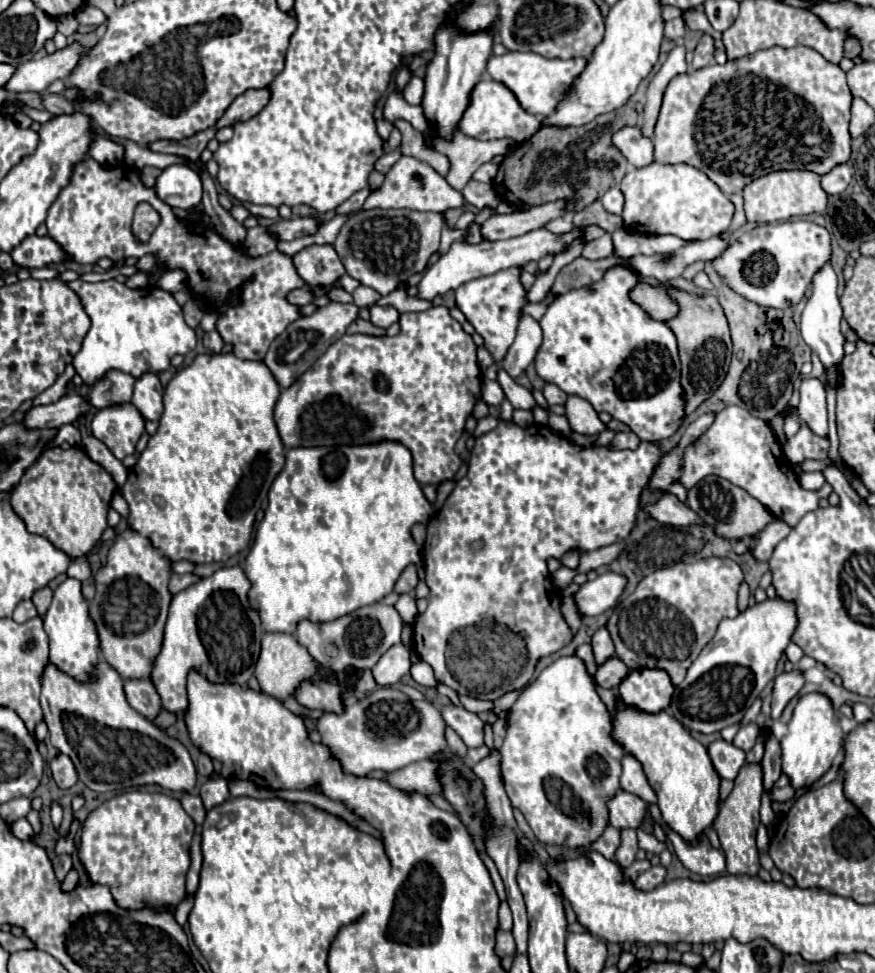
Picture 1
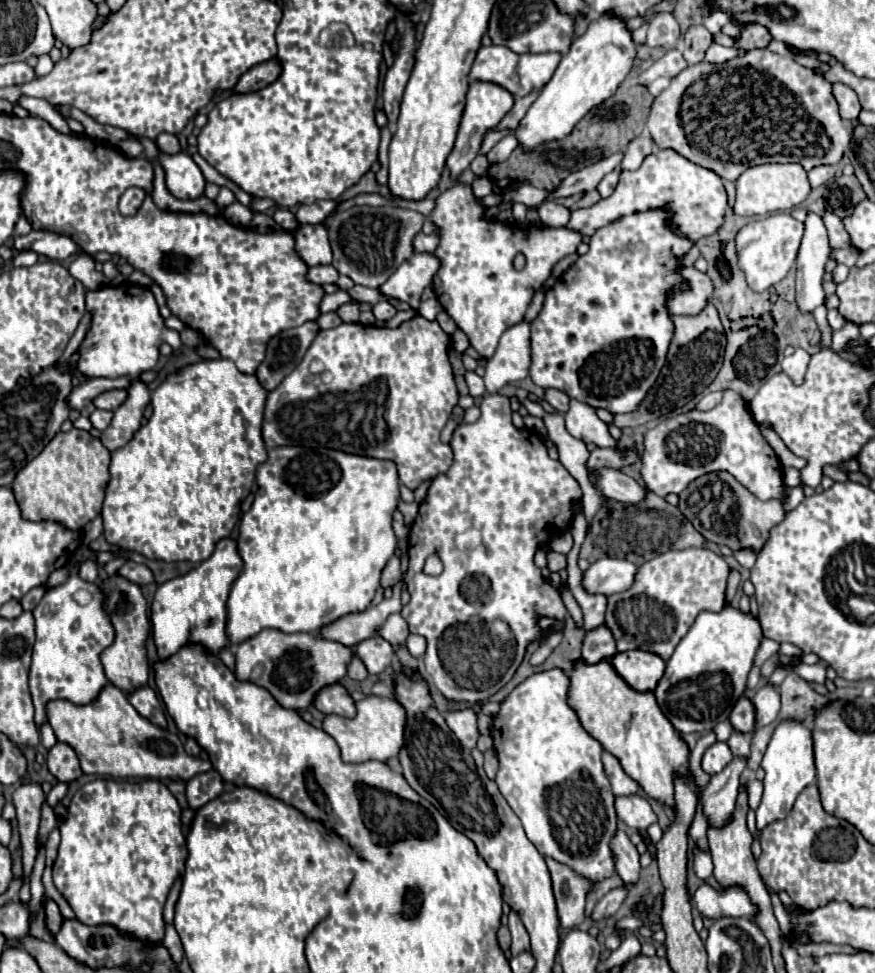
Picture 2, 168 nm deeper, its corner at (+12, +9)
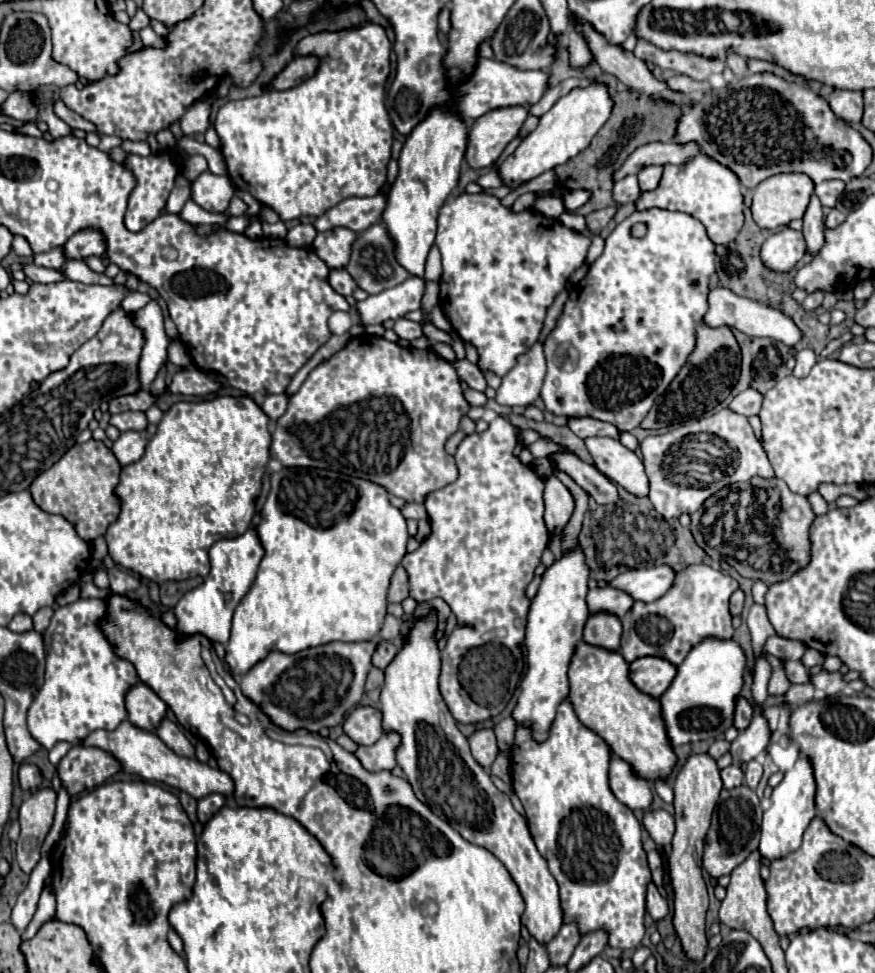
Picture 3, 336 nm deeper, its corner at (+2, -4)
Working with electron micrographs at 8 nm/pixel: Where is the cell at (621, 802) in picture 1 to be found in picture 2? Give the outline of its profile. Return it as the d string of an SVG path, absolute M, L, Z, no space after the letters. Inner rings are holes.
M640 795L616 797L616 813L618 819L622 819L628 827L634 827L638 831L646 831L652 823L658 821L650 803Z

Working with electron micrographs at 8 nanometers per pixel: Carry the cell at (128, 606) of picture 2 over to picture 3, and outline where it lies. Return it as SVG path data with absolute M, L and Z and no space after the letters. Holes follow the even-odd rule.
M136 682L126 692L126 710L132 724L150 732L154 732L154 728L166 716L166 704L144 682Z

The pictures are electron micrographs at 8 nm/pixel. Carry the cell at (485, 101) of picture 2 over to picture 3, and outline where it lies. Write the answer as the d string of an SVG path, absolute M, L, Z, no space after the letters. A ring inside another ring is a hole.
M524 106L496 108L480 116L470 128L466 160L470 168L488 168L502 154L506 144L516 138L520 126L528 118Z

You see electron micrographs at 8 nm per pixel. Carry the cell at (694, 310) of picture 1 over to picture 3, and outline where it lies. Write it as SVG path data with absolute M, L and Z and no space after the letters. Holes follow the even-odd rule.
M700 324L696 328L694 352L688 356L686 364L668 386L666 394L656 400L654 408L646 414L640 426L646 430L656 430L666 426L678 426L692 418L702 416L704 412L712 410L716 404L726 400L738 378L738 372L740 372L740 348L732 330L728 326L708 328L706 324Z

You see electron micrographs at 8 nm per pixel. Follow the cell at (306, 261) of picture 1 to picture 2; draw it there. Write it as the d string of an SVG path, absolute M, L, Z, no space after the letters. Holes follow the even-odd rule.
M324 223L300 225L296 231L296 251L310 265L326 265L332 261L328 229Z

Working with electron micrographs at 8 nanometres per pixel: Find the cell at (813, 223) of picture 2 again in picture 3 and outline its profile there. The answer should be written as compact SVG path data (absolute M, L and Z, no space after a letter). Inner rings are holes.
M812 196L810 206L804 214L804 238L806 238L806 246L808 246L808 254L816 256L820 252L820 248L824 246L824 212L822 212L822 204L818 200L818 196Z

